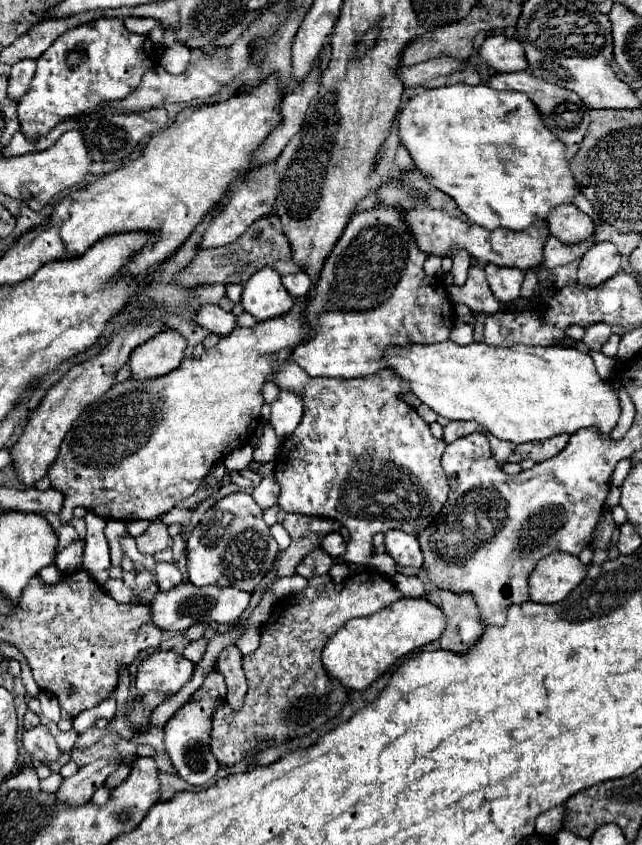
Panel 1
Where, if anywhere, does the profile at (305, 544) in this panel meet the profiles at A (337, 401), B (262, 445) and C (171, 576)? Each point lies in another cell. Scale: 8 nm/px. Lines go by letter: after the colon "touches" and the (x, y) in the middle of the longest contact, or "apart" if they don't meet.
A: touches (315, 516)
B: apart
C: apart

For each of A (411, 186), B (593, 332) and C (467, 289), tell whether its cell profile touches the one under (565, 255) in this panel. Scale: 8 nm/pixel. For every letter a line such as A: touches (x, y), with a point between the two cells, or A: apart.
A: touches (542, 251)
B: apart
C: apart

